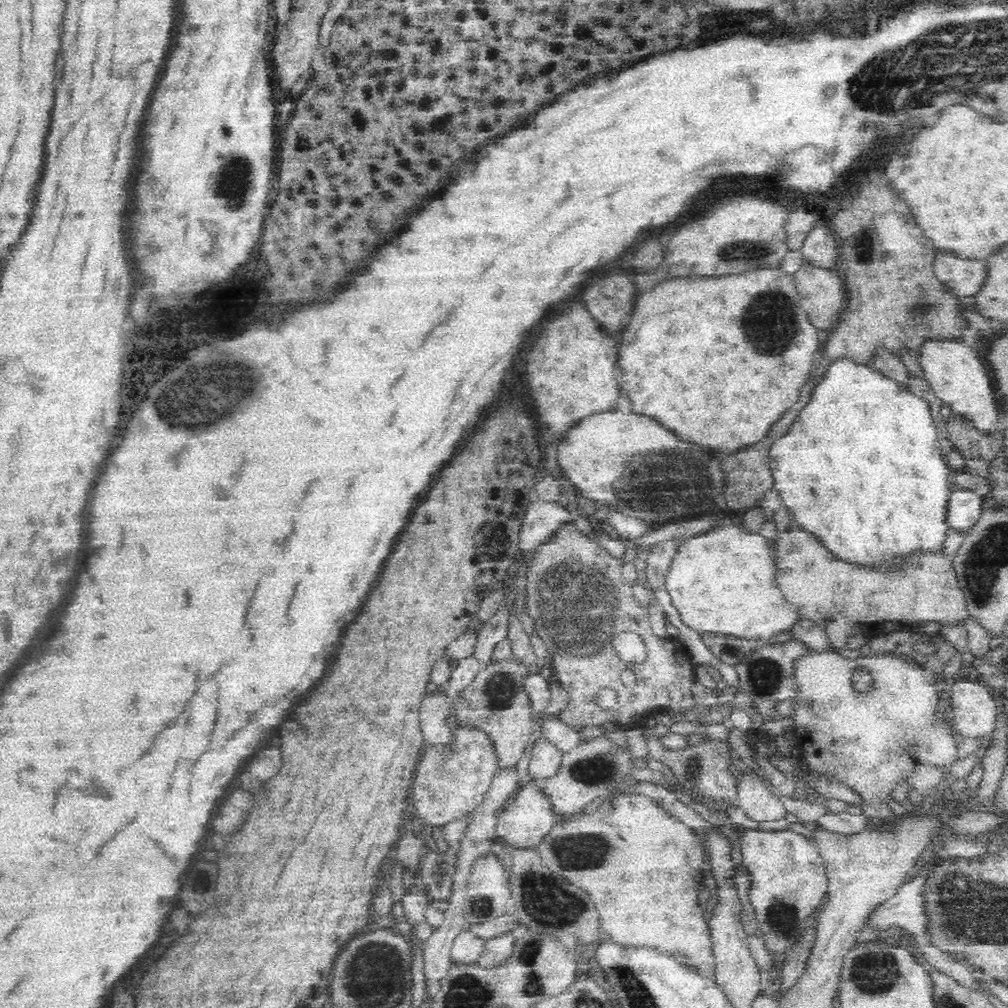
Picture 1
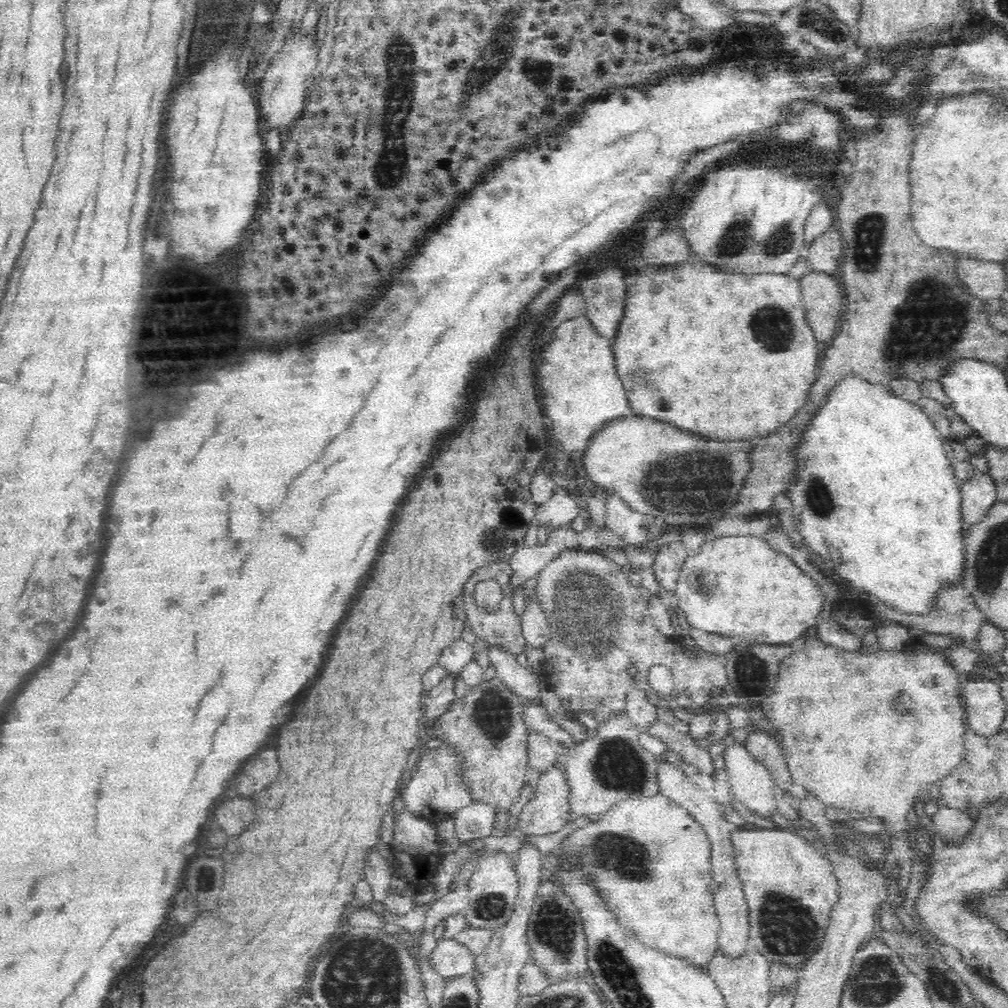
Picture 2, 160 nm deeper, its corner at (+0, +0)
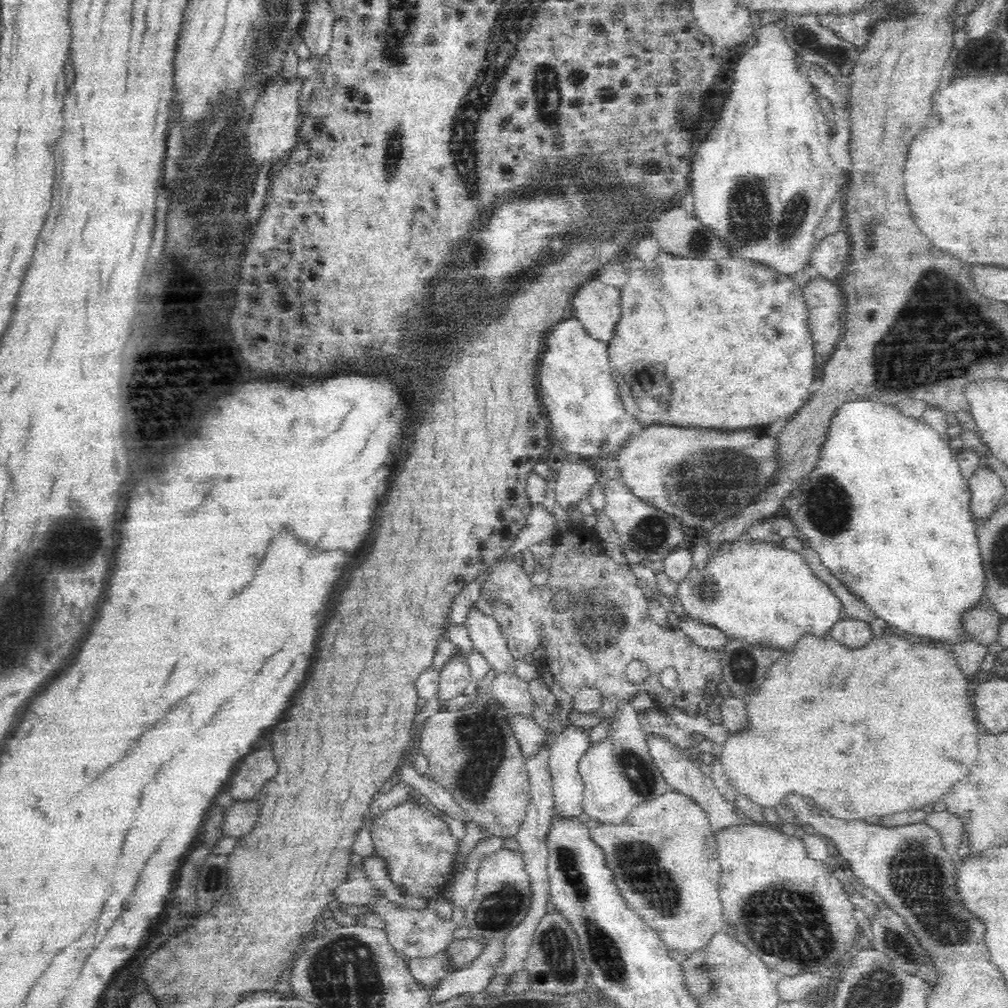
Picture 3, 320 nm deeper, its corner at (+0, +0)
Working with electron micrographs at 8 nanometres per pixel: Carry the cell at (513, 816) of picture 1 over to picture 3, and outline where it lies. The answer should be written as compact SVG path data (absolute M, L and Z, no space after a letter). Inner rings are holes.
M570 726L563 728L558 736L553 738L548 751L548 764L551 774L551 789L553 792L553 813L552 819L578 818L582 814L582 801L584 785L578 772L578 761L590 746L586 729Z

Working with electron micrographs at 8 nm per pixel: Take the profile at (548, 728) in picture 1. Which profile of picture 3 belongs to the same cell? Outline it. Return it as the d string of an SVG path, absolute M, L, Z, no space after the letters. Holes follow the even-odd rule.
M497 673L491 686L491 693L512 715L529 716L538 708L534 696L528 691L528 683L517 676Z

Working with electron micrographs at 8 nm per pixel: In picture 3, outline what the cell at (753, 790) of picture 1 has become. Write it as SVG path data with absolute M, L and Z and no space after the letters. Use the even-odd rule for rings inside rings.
M893 633L882 634L872 638L866 646L852 649L840 644L829 634L821 637L805 635L791 651L785 651L780 660L770 666L764 684L752 696L743 699L750 715L750 728L742 734L731 734L723 744L719 757L724 774L738 794L747 796L763 809L776 806L786 793L791 793L795 795L795 799L802 796L812 798L820 809L827 810L832 816L841 820L864 821L871 816L883 817L909 810L920 810L926 804L933 805L941 800L946 791L958 782L958 779L964 778L976 762L978 722L973 711L971 685L959 668L951 649L942 644L928 645L919 640L912 642Z

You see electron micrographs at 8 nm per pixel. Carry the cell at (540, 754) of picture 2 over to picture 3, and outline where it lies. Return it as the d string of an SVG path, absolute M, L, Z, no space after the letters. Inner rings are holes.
M514 714L510 716L510 725L514 729L514 735L522 748L522 752L530 758L542 750L546 745L547 733L542 730L534 719L524 714Z

